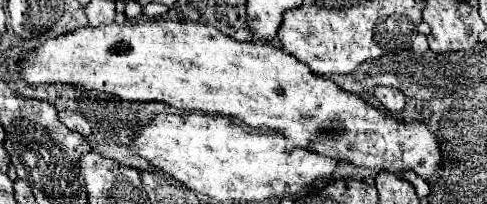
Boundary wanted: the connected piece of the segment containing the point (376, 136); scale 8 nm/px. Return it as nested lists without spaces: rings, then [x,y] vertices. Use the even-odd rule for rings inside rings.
[[[127,21],[125,25],[111,23],[105,27],[83,27],[75,33],[45,41],[45,45],[29,53],[29,57],[19,65],[21,79],[33,85],[69,83],[85,87],[87,91],[111,93],[125,101],[163,101],[183,111],[233,117],[251,129],[279,131],[287,139],[287,147],[305,147],[309,151],[333,157],[337,161],[349,161],[365,169],[383,167],[385,171],[395,175],[403,171],[415,171],[427,183],[435,183],[443,167],[439,141],[425,123],[397,121],[385,111],[363,101],[357,93],[341,89],[329,77],[311,73],[311,69],[303,61],[281,51],[281,47],[265,43],[239,43],[223,35],[215,27],[205,27],[199,23]]]

